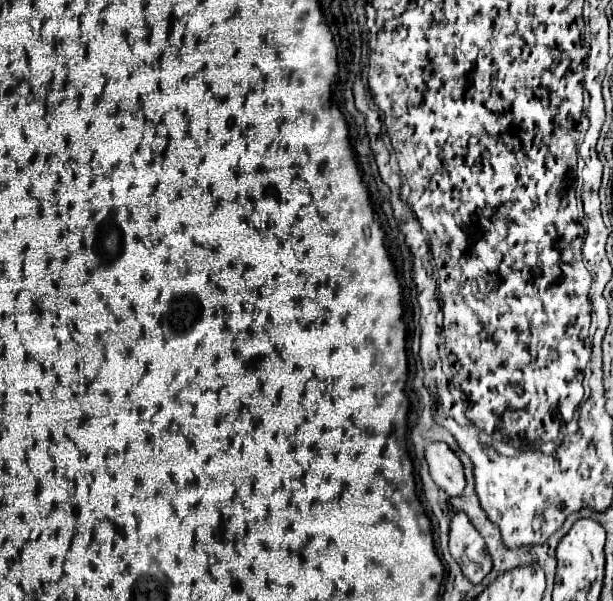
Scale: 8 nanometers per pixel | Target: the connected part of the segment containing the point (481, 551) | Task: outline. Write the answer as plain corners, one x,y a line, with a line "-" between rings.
457,512
451,518
449,550
471,584
479,584
491,572
491,558
485,540
463,512

